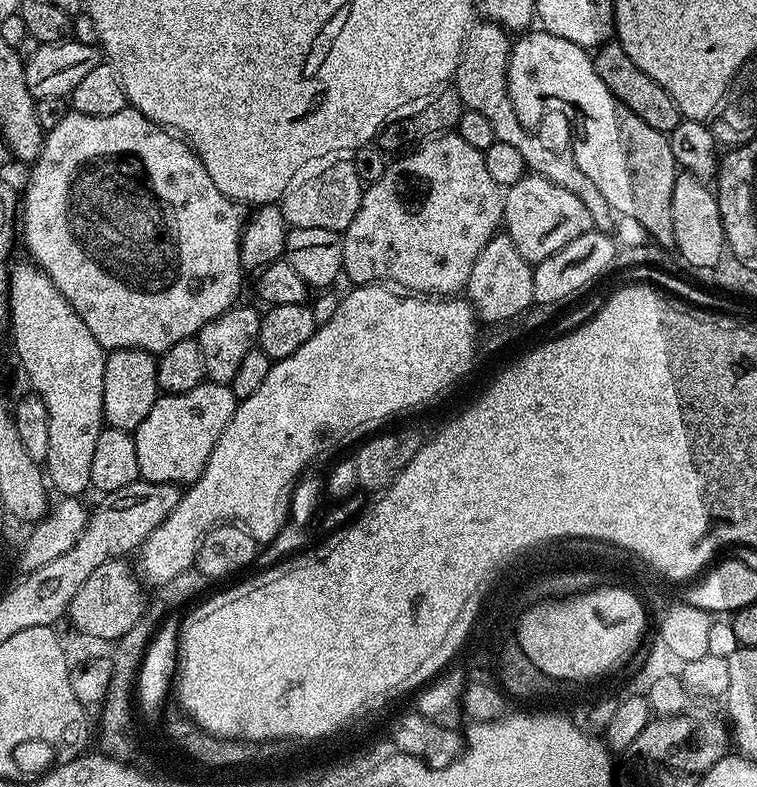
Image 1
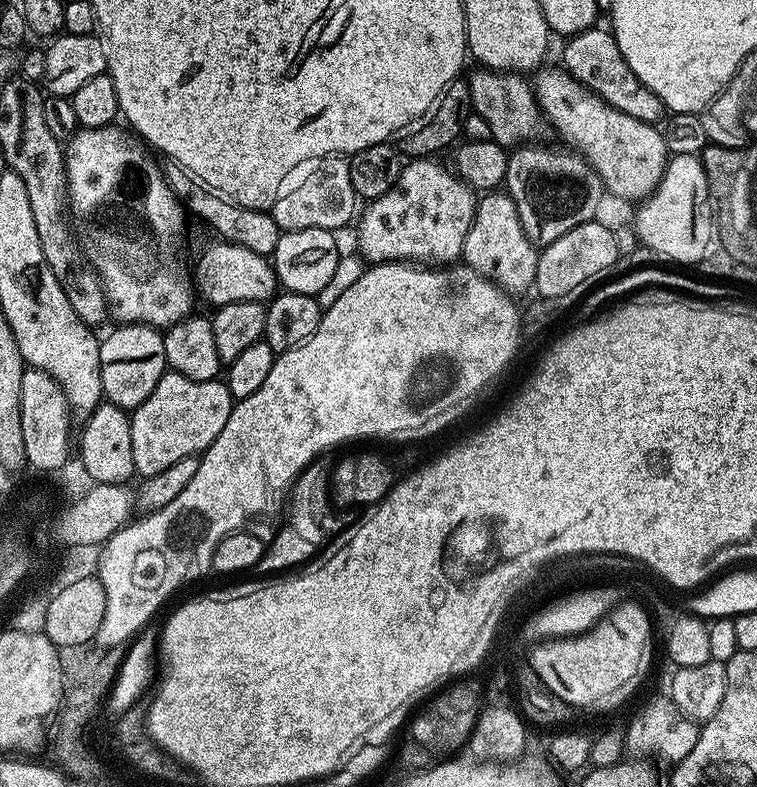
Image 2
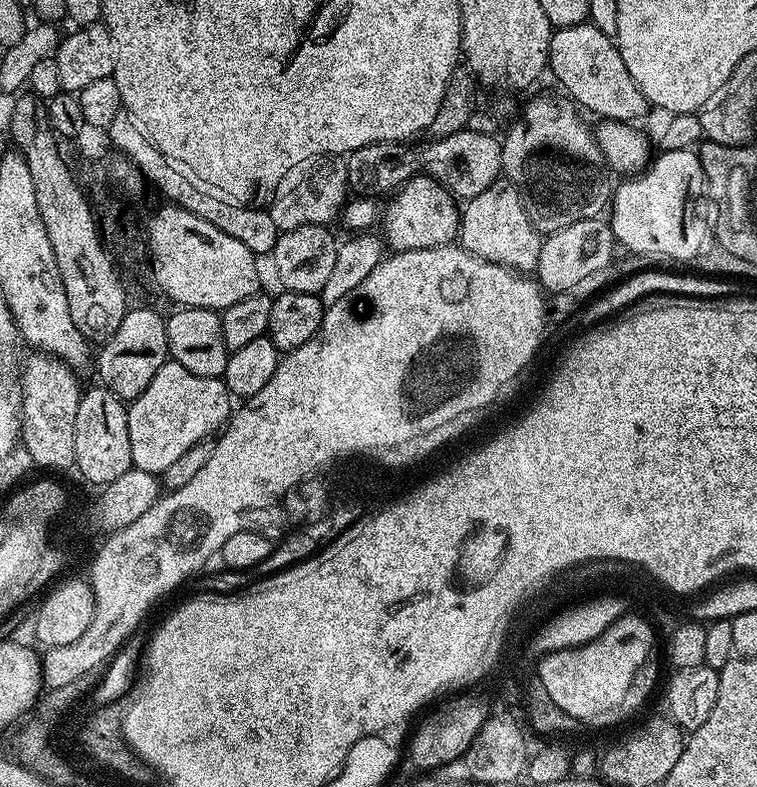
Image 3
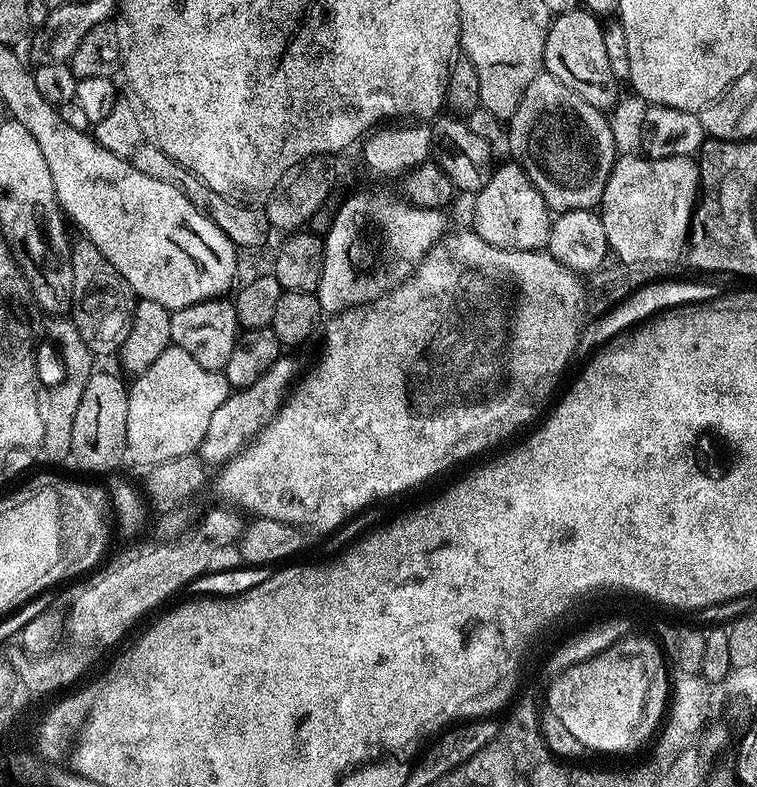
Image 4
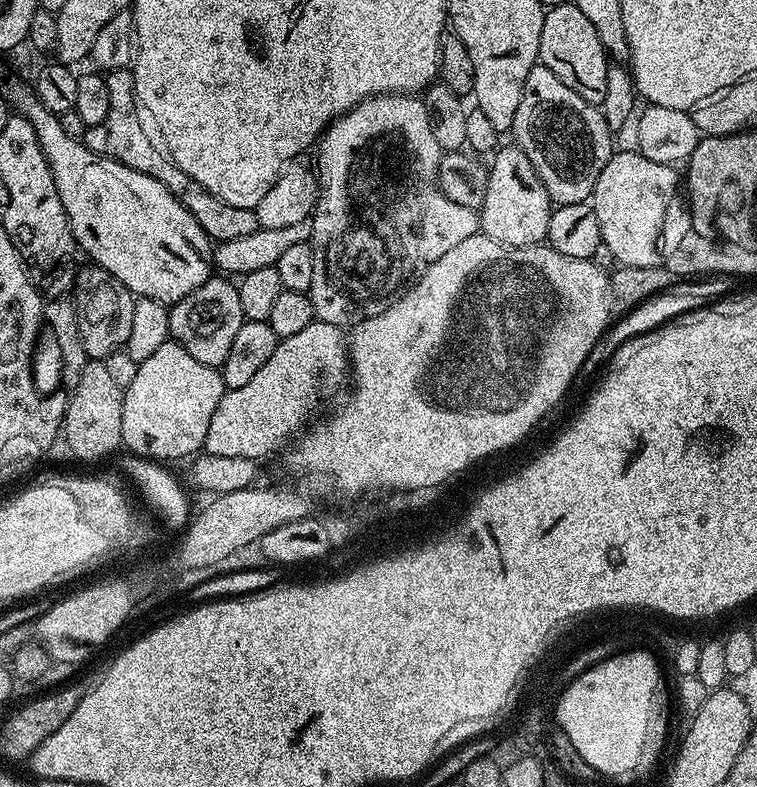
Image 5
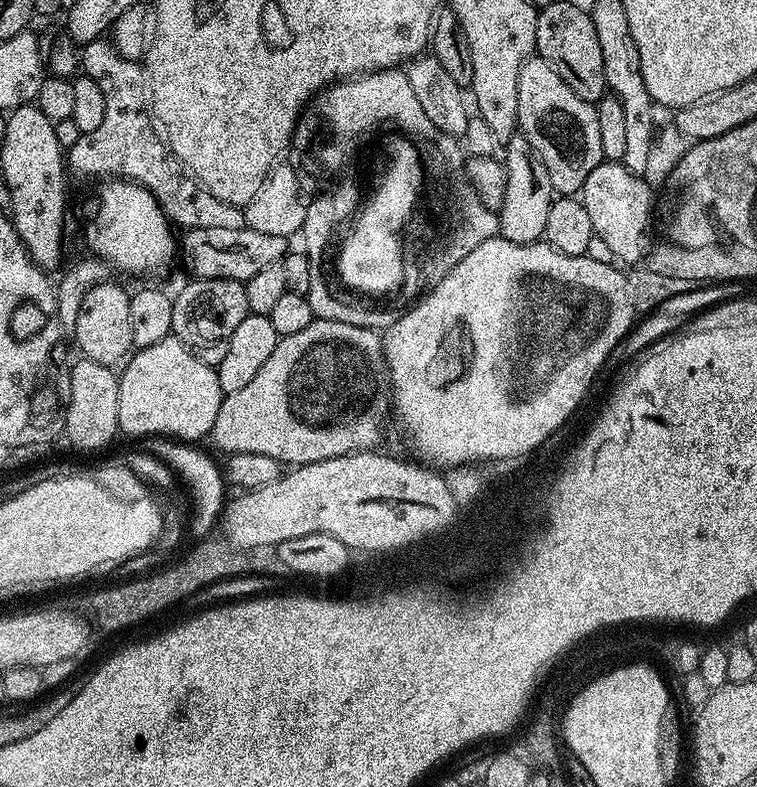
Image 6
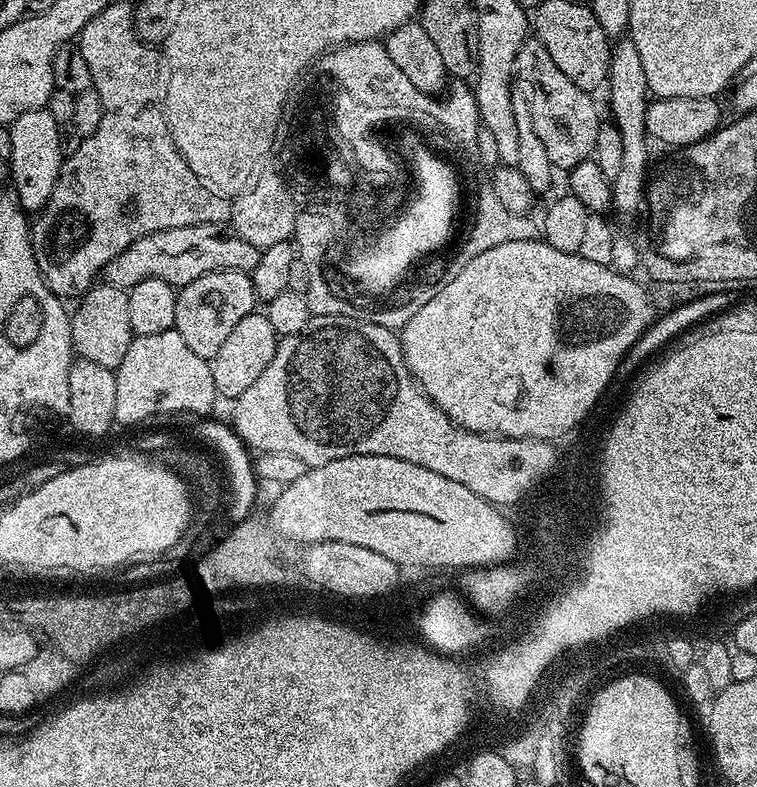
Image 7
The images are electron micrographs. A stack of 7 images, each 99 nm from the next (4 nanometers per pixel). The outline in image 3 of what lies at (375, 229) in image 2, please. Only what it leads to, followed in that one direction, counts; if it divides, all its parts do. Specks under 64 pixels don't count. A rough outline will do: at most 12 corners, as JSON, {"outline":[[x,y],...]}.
{"outline":[[412,176],[382,212],[389,249],[453,243],[461,209],[431,176]]}

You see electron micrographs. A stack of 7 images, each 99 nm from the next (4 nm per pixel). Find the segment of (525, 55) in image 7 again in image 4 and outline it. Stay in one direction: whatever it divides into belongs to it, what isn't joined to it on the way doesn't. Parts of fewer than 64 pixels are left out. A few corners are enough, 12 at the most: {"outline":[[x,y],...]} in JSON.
{"outline":[[541,70],[506,148],[549,210],[595,209],[609,117]]}

